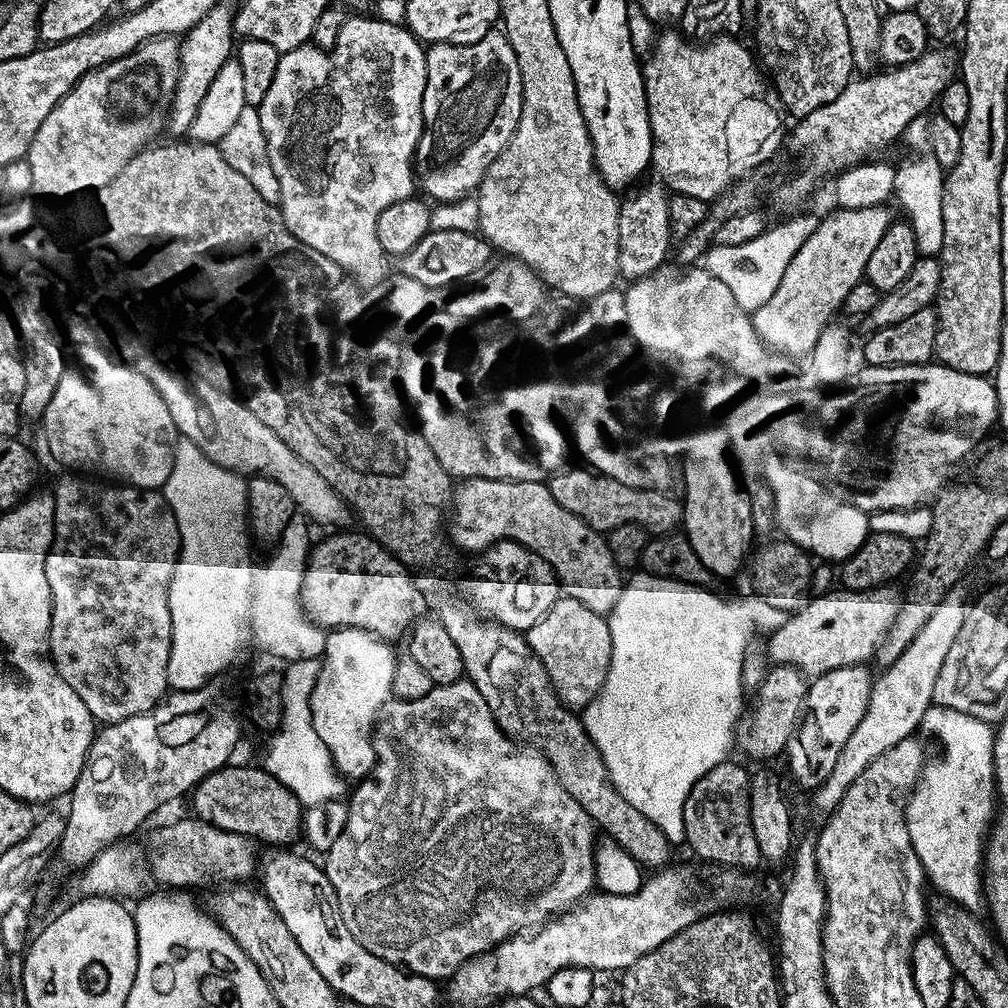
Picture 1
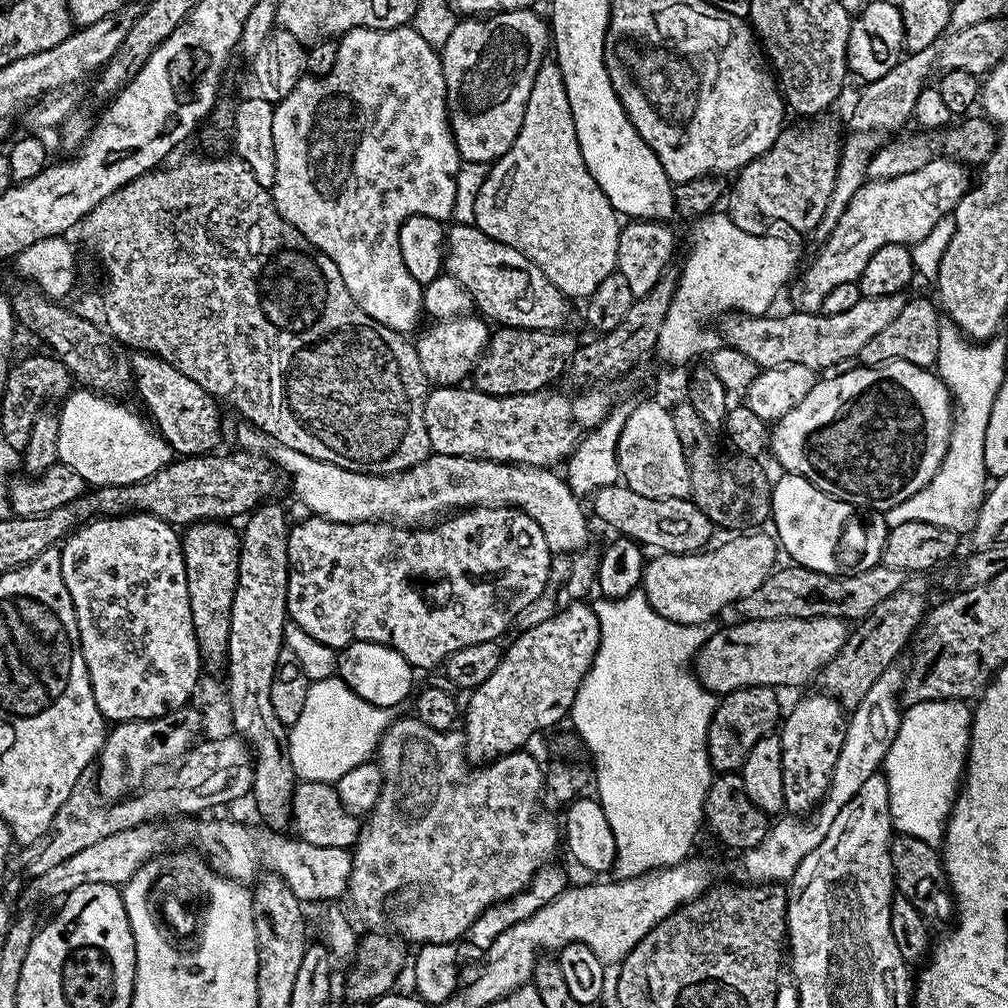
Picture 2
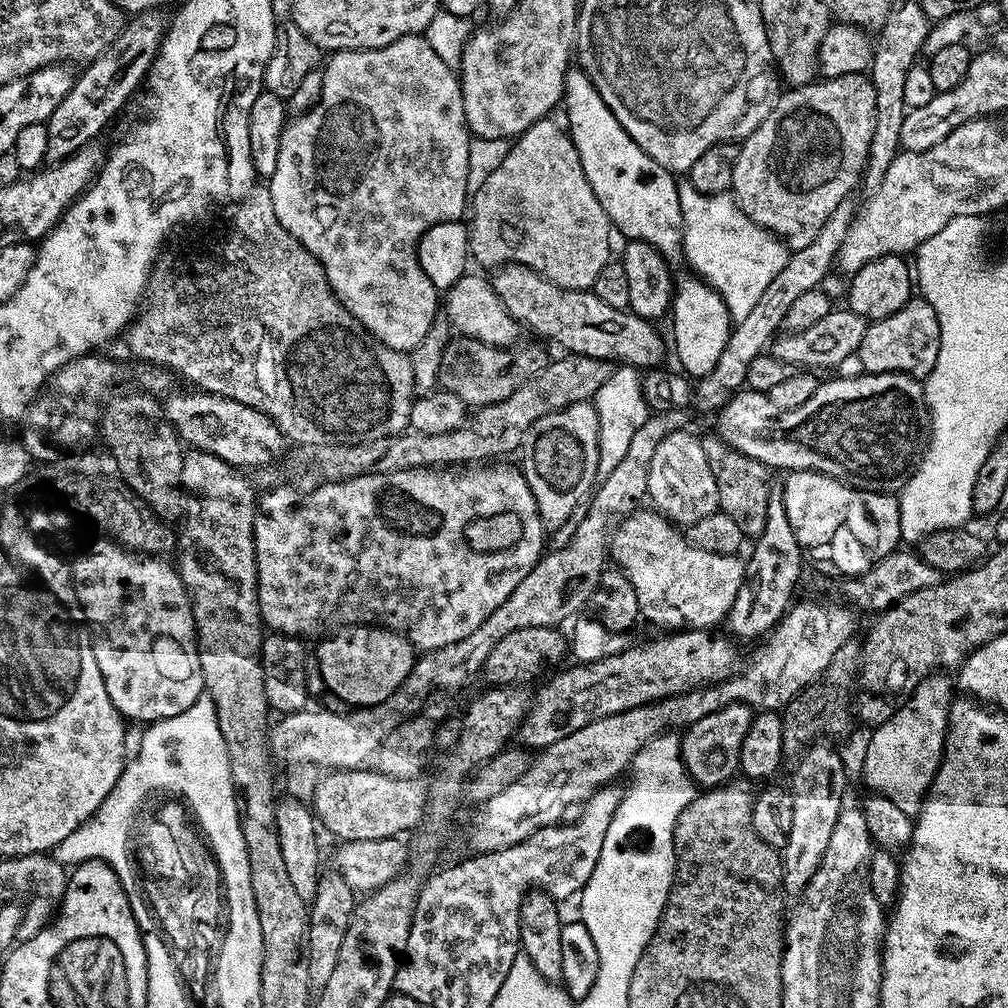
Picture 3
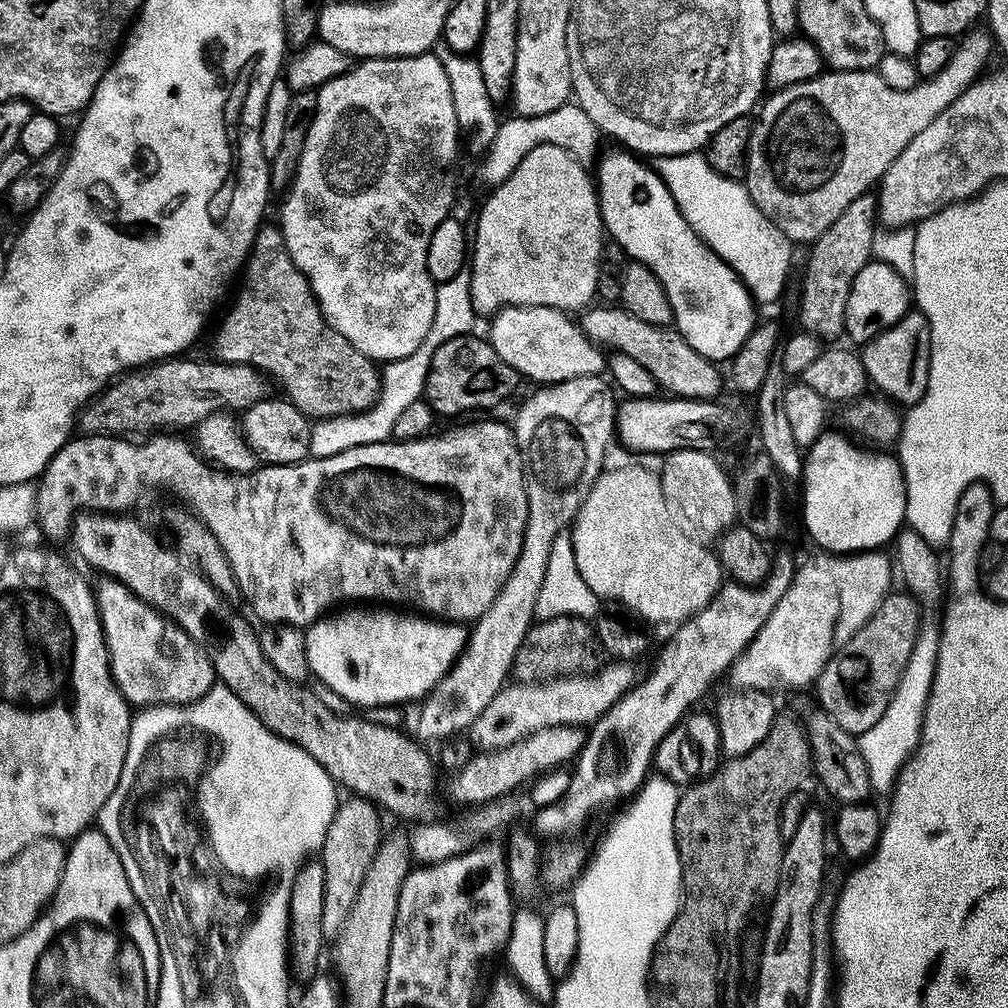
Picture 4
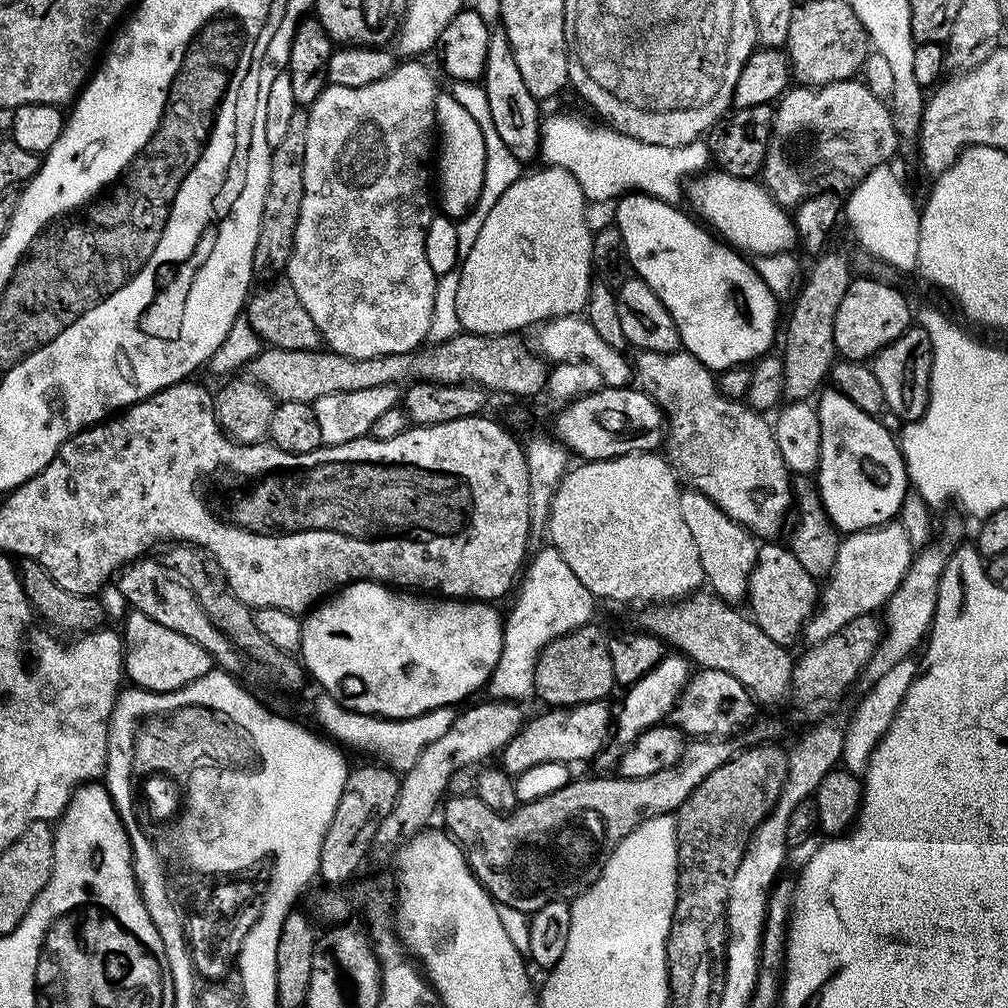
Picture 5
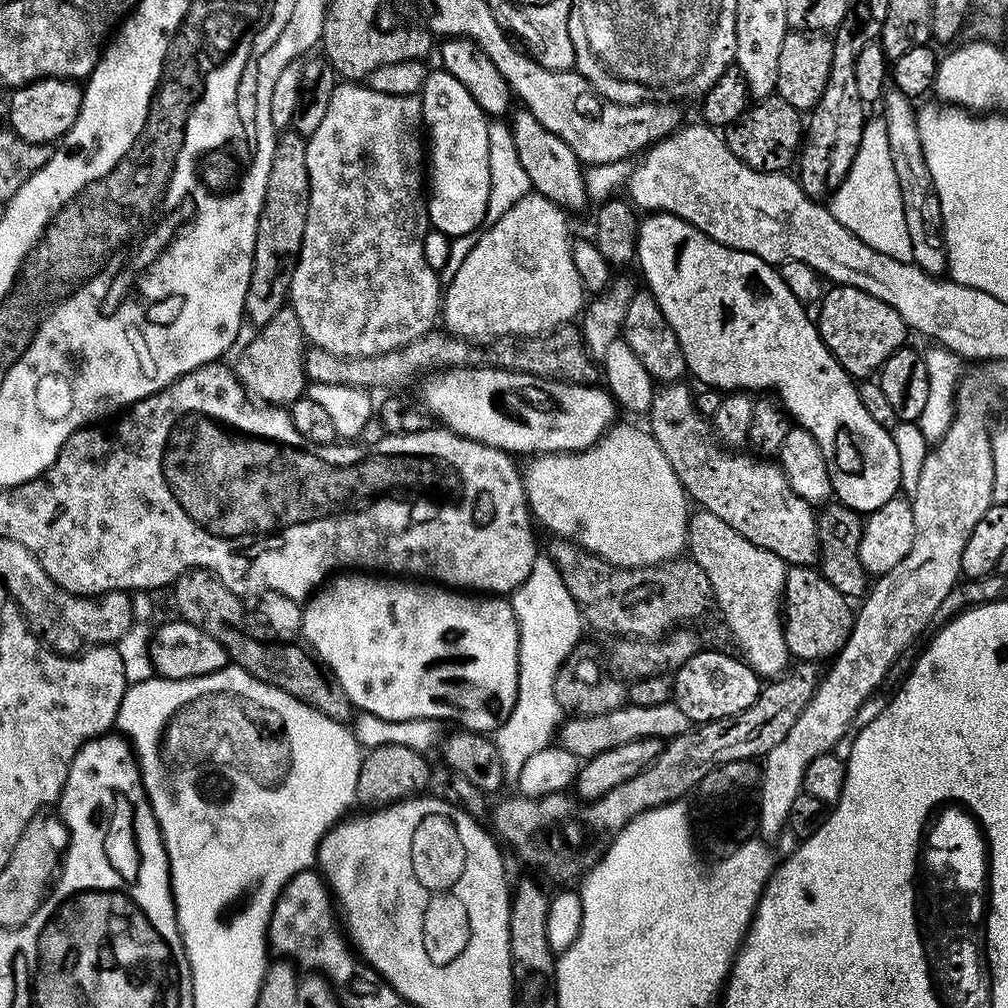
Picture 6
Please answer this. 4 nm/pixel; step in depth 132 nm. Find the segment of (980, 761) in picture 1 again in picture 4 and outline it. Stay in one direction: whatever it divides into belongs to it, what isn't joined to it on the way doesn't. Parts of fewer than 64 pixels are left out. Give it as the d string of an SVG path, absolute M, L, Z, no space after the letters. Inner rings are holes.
M925 611L922 616L920 632L914 642L914 650L910 650L910 662L906 662L906 670L896 687L896 693L886 706L886 714L859 736L862 758L866 758L866 770L870 770L870 786L873 793L891 793L896 787L896 780L904 763L916 751L916 743L920 741L920 731L924 721L924 711L928 695L936 673L936 651L940 645L942 620L939 615Z

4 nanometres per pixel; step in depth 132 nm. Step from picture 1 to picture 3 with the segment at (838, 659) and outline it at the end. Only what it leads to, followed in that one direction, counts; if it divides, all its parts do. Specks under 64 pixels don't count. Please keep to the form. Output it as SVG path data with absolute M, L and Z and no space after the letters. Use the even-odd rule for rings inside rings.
M703 628L676 630L671 634L664 634L661 640L654 640L650 644L638 644L634 648L628 646L623 652L615 652L612 656L593 660L590 664L577 663L576 668L568 668L565 672L557 671L555 673L557 676L549 684L541 683L540 693L531 697L528 712L520 723L519 743L528 750L533 750L532 748L543 750L561 738L570 738L574 730L582 730L582 726L590 726L590 722L595 720L643 704L669 700L671 696L680 696L683 692L703 688L705 684L719 684L720 681L727 680L738 668L738 663L736 664L738 644L735 639L727 635L715 636L714 633L715 631Z

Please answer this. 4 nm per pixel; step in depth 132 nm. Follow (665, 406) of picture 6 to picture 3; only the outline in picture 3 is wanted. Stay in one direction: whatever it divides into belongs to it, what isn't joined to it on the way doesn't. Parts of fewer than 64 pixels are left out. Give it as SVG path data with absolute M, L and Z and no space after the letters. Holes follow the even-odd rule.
M505 263L495 269L493 276L496 277L491 277L491 286L517 324L540 336L549 336L564 347L565 353L589 355L590 358L632 365L639 370L661 367L666 340L660 337L656 329L659 327L653 321L643 320L630 310L606 306L606 302L590 290L579 292L558 286L521 264Z

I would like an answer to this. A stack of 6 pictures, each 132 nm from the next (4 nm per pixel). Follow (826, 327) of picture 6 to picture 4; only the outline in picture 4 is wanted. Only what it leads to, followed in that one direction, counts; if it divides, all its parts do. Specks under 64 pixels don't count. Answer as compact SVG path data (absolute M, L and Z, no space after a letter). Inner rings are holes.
M878 259L869 260L862 270L858 270L858 278L854 278L854 286L850 286L850 298L846 298L846 318L844 319L844 336L847 339L857 340L860 346L873 340L882 330L894 326L894 322L901 320L910 311L914 304L914 296L910 291L909 281L898 270L886 266L886 262Z

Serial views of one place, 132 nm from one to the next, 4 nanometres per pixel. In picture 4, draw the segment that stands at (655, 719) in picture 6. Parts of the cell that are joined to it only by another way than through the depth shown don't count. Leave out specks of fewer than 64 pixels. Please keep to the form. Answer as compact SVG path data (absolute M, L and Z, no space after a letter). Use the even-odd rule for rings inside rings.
M550 726L546 730L538 730L538 734L530 734L530 738L522 742L514 742L514 746L489 752L477 751L470 758L470 762L462 766L462 770L451 773L448 796L456 804L472 804L471 806L483 806L494 800L504 800L515 788L522 787L524 783L527 785L541 774L571 765L583 750L585 739L584 728Z

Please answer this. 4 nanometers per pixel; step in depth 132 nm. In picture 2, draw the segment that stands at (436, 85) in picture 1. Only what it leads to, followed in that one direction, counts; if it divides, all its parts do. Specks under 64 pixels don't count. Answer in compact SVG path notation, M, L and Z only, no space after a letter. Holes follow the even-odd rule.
M532 8L493 12L483 18L457 19L444 48L439 49L440 65L444 71L448 95L448 125L460 152L461 161L470 164L487 164L500 159L518 138L522 118L526 114L526 102L530 102L530 90L534 90L534 78L546 63L550 52L550 24Z

